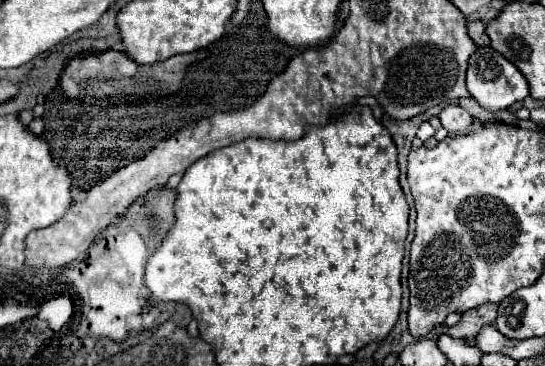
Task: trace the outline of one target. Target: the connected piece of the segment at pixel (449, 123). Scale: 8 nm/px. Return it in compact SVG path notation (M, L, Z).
M446 105L438 117L442 121L442 127L452 135L468 133L468 127L472 125L472 115L460 105Z

